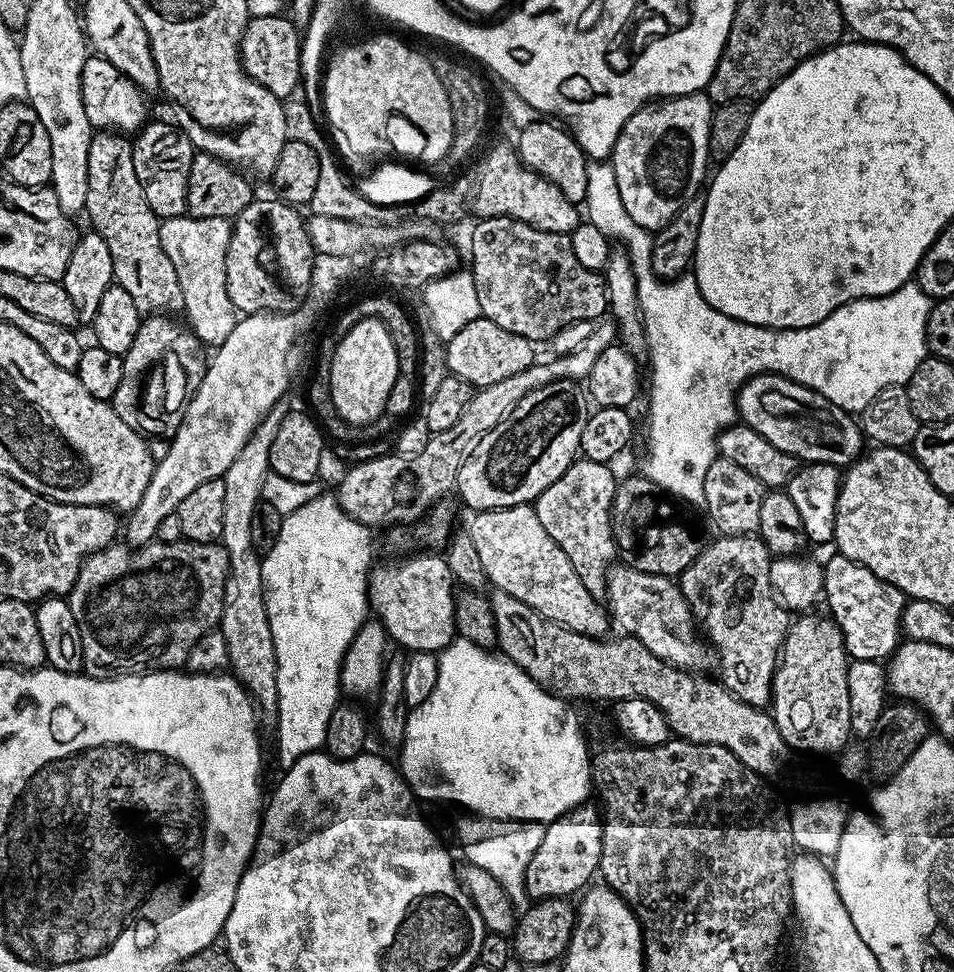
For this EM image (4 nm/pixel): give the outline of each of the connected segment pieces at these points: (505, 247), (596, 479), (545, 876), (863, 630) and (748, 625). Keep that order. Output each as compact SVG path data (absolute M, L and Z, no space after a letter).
M486 216L475 222L470 271L474 290L478 290L478 306L483 319L498 322L498 326L502 326L502 330L510 330L510 334L522 334L522 338L533 342L548 342L566 326L583 320L596 322L603 317L600 315L608 312L608 288L603 275L586 270L586 266L578 262L571 235L538 230L532 224L509 216Z
M577 458L564 471L562 478L558 478L550 486L546 486L546 490L542 490L542 494L534 501L538 522L542 522L546 534L550 534L550 538L554 538L554 542L558 542L558 546L562 546L562 554L566 554L566 558L570 558L570 566L574 566L578 578L582 578L582 586L586 586L586 590L590 590L590 594L597 598L603 597L607 593L608 570L615 561L612 559L617 559L618 556L616 539L612 533L612 503L616 497L618 476L615 476L611 472L612 470L609 465L602 462Z
M588 807L574 808L565 816L559 816L553 824L543 829L544 837L542 832L535 841L525 870L525 890L533 901L575 897L589 887L588 879L599 873L604 825L601 813Z
M833 554L822 564L824 570L824 595L827 611L844 635L844 651L853 661L875 660L884 662L896 651L902 640L902 614L906 597L904 591L866 570L850 558Z
M721 535L719 539L713 544L712 541L705 543L698 558L694 558L688 569L680 573L678 583L682 594L692 606L693 617L698 621L703 635L710 641L715 655L716 652L720 655L719 683L742 702L767 709L772 702L772 679L780 662L780 650L788 636L790 613L777 600L776 591L770 584L770 562L774 557L759 535Z

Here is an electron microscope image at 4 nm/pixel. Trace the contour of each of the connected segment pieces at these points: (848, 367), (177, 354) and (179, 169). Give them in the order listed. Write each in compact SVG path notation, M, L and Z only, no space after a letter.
M602 160L589 163L583 207L587 223L598 226L609 241L624 243L621 244L623 251L628 253L636 275L646 356L652 359L652 389L648 392L648 461L642 468L643 475L655 482L657 489L664 491L665 488L692 504L703 505L706 470L710 462L718 458L716 438L720 429L737 423L737 393L752 376L764 373L784 376L824 395L842 410L859 414L882 390L895 384L907 385L928 352L928 316L932 313L933 301L915 282L904 284L885 296L850 302L809 328L765 328L763 324L747 324L714 310L714 306L702 298L695 275L662 280L654 274L653 233L638 226L638 222L626 214L611 163Z
M152 314L147 318L141 319L140 329L138 334L134 338L134 342L130 346L130 350L125 352L124 358L124 369L122 370L122 382L118 382L118 390L112 395L110 401L112 409L118 414L118 418L122 418L122 422L126 422L126 426L136 429L137 432L143 434L148 438L171 438L175 435L176 431L179 429L180 424L183 422L184 410L188 405L188 401L195 394L196 388L203 381L204 371L206 367L206 356L203 356L202 345L199 338L192 333L192 329L187 323L181 322L179 324L176 318L173 318L168 314Z
M154 120L145 123L132 140L134 174L138 174L138 182L146 190L146 202L150 202L150 210L156 216L183 216L188 211L188 179L194 155L192 138L187 131L184 133L164 120Z

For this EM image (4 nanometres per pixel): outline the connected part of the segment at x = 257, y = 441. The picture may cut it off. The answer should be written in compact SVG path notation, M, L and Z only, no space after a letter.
M277 406L266 416L254 430L252 436L235 458L233 465L226 470L222 477L226 486L224 513L222 513L222 534L220 540L228 552L228 581L224 583L224 609L218 630L226 638L228 663L231 675L239 680L241 686L250 693L257 709L264 712L268 718L275 717L278 702L278 666L274 654L274 638L270 634L270 618L266 614L264 601L264 587L262 586L262 556L256 551L254 542L250 538L250 522L254 522L256 508L262 503L263 483L270 473L270 445L274 443L274 434L278 434L278 426L282 426L285 409Z

